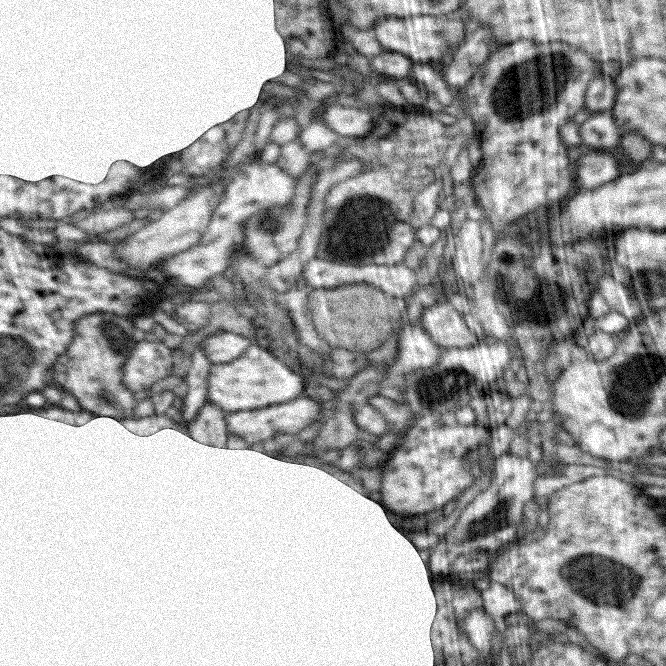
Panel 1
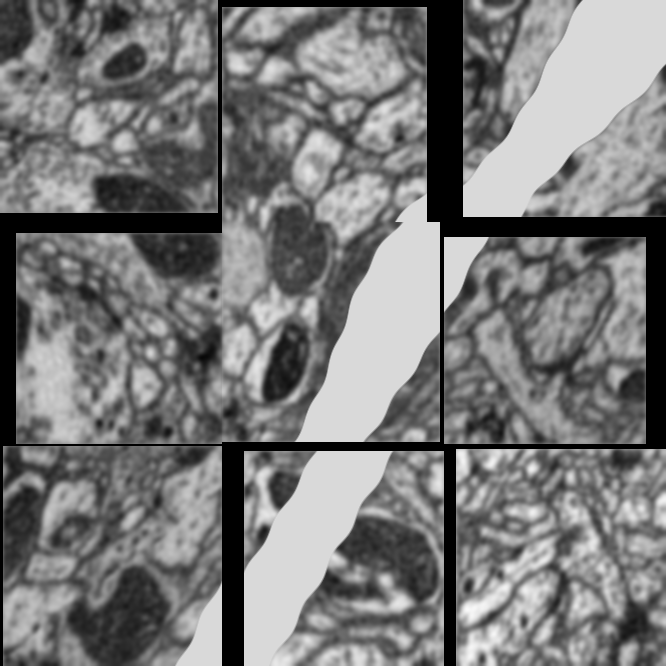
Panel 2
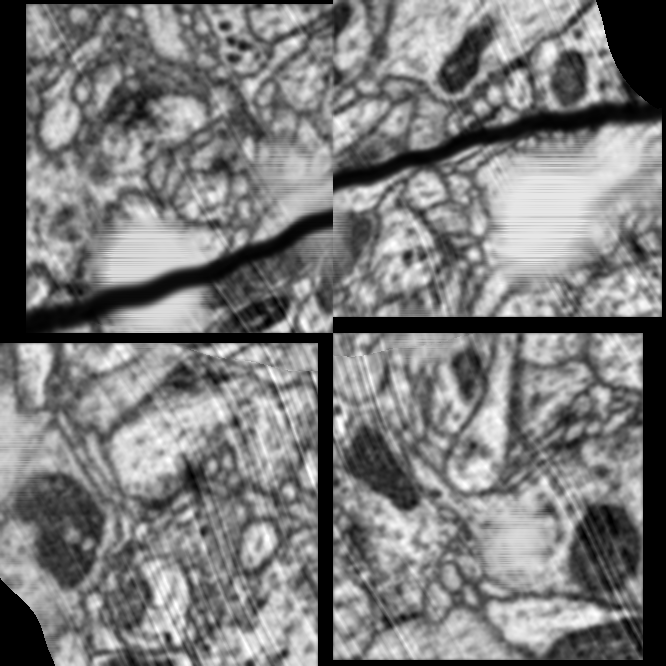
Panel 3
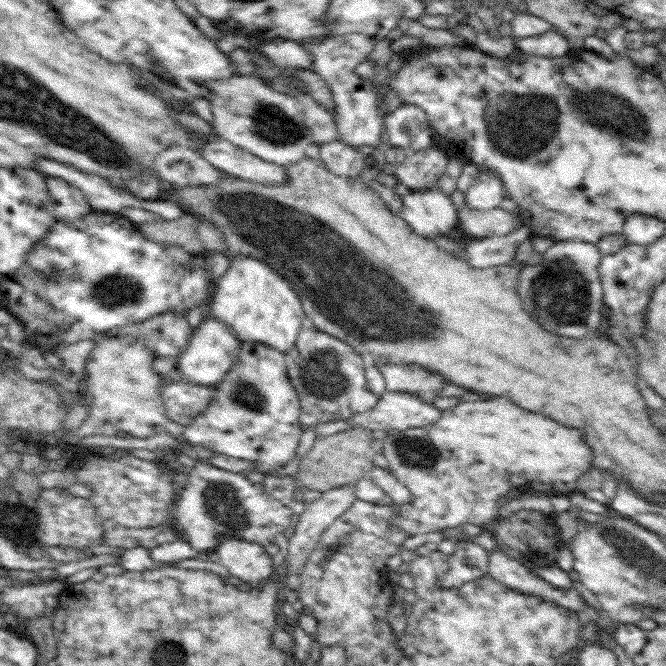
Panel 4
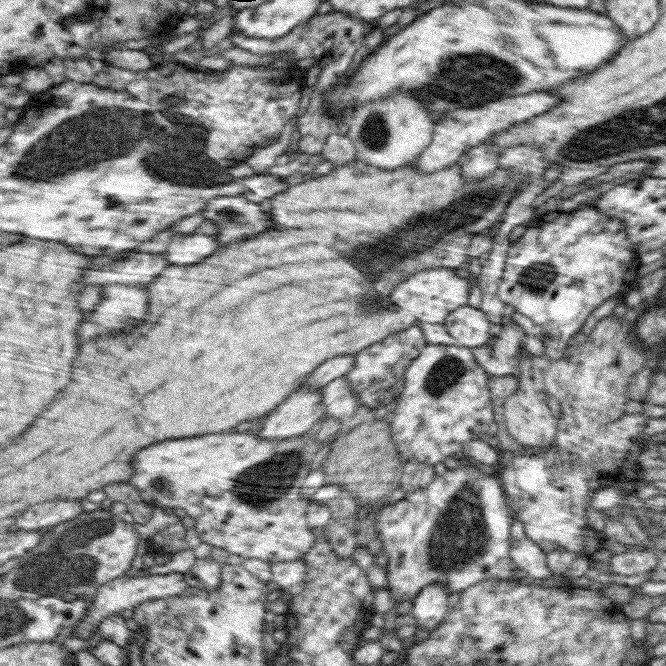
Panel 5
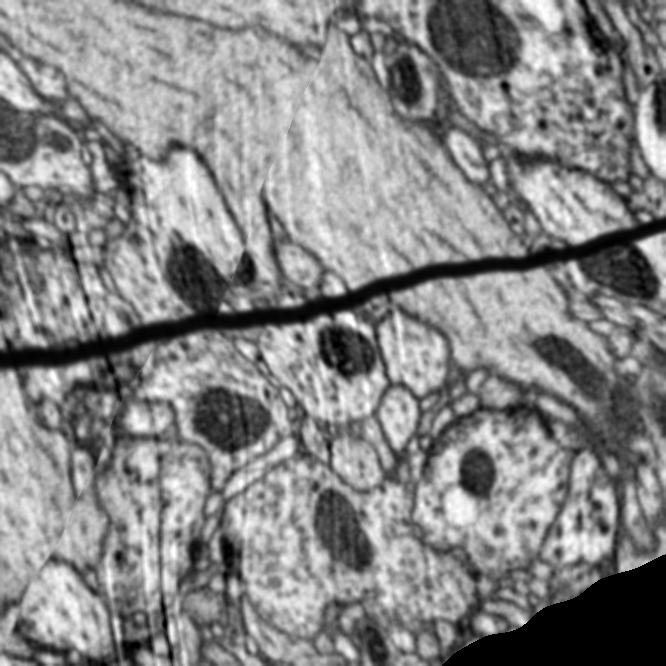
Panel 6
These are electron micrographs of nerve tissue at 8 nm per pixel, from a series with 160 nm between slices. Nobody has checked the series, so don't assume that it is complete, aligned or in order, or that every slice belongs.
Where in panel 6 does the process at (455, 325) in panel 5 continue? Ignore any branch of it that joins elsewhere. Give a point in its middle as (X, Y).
(398, 416)

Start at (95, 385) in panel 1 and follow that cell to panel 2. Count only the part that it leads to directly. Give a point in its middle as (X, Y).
(358, 62)

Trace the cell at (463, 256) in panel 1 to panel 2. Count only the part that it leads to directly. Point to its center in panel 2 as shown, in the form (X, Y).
(145, 385)

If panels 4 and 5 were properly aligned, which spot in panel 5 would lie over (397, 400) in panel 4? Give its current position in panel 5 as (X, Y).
(290, 416)

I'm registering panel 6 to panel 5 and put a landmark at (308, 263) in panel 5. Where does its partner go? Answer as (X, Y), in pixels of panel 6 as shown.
(401, 173)

